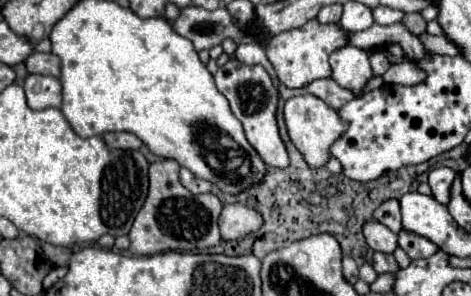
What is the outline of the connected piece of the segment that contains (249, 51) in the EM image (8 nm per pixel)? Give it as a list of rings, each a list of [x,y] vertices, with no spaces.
[[[240,44],[240,46],[236,48],[236,58],[238,58],[242,64],[248,64],[248,66],[260,64],[260,66],[270,74],[274,86],[276,86],[276,88],[280,86],[278,76],[276,76],[276,72],[274,72],[272,64],[268,62],[268,58],[266,58],[266,54],[264,54],[264,48],[262,48],[260,44]]]

